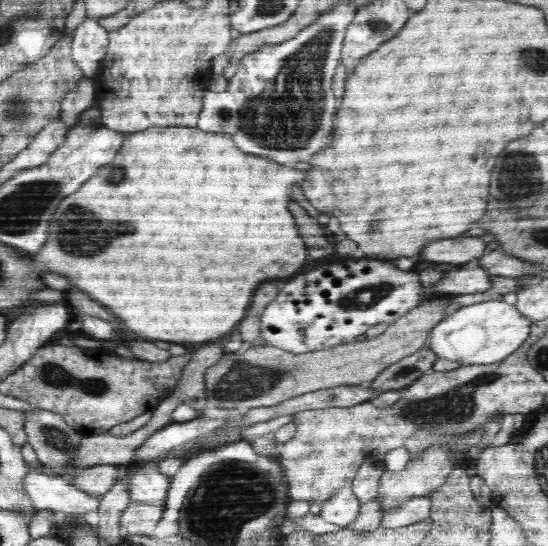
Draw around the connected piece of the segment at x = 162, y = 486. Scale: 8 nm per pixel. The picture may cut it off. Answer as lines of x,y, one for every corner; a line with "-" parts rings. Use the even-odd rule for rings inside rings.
150,466
134,470
125,485
131,501
158,504
167,498
170,482
170,476
164,475
156,466

